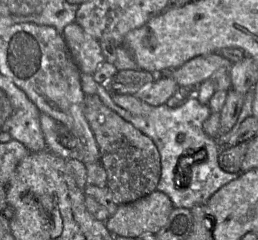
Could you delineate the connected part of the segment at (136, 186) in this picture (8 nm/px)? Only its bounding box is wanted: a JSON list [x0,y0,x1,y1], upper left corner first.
[84,95,161,204]

